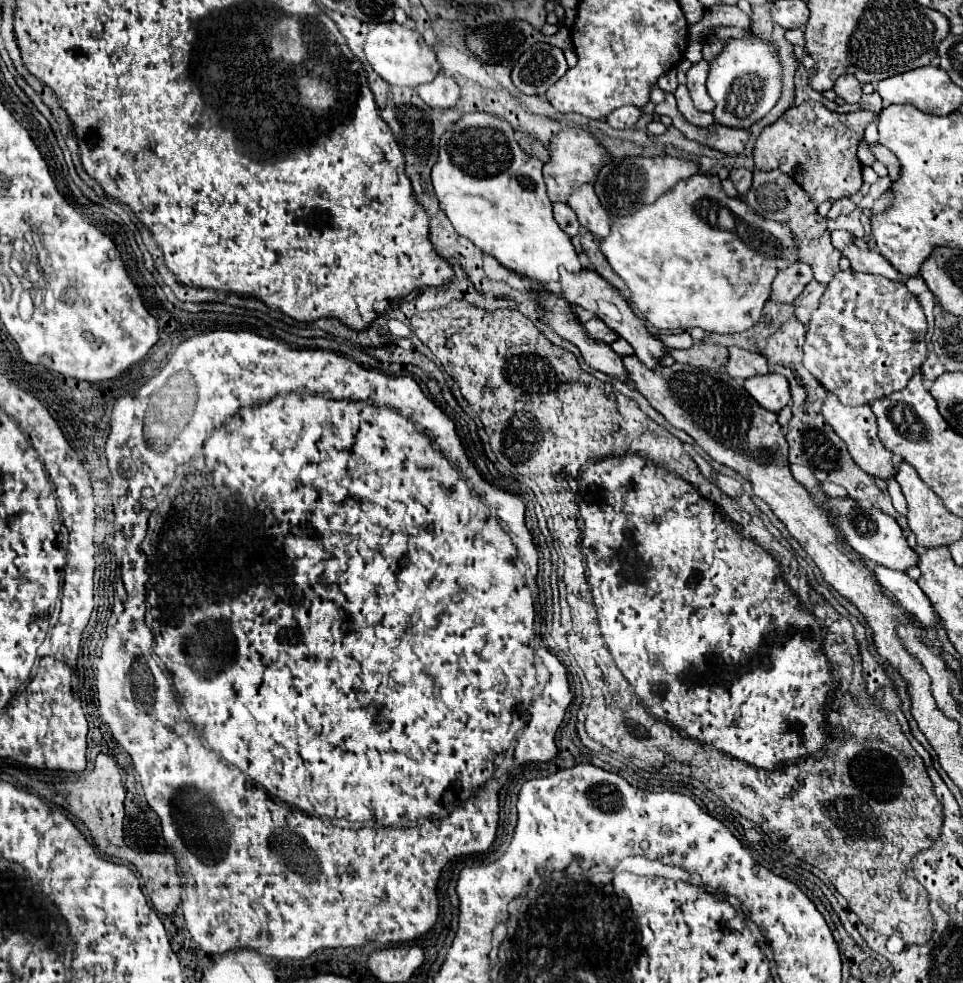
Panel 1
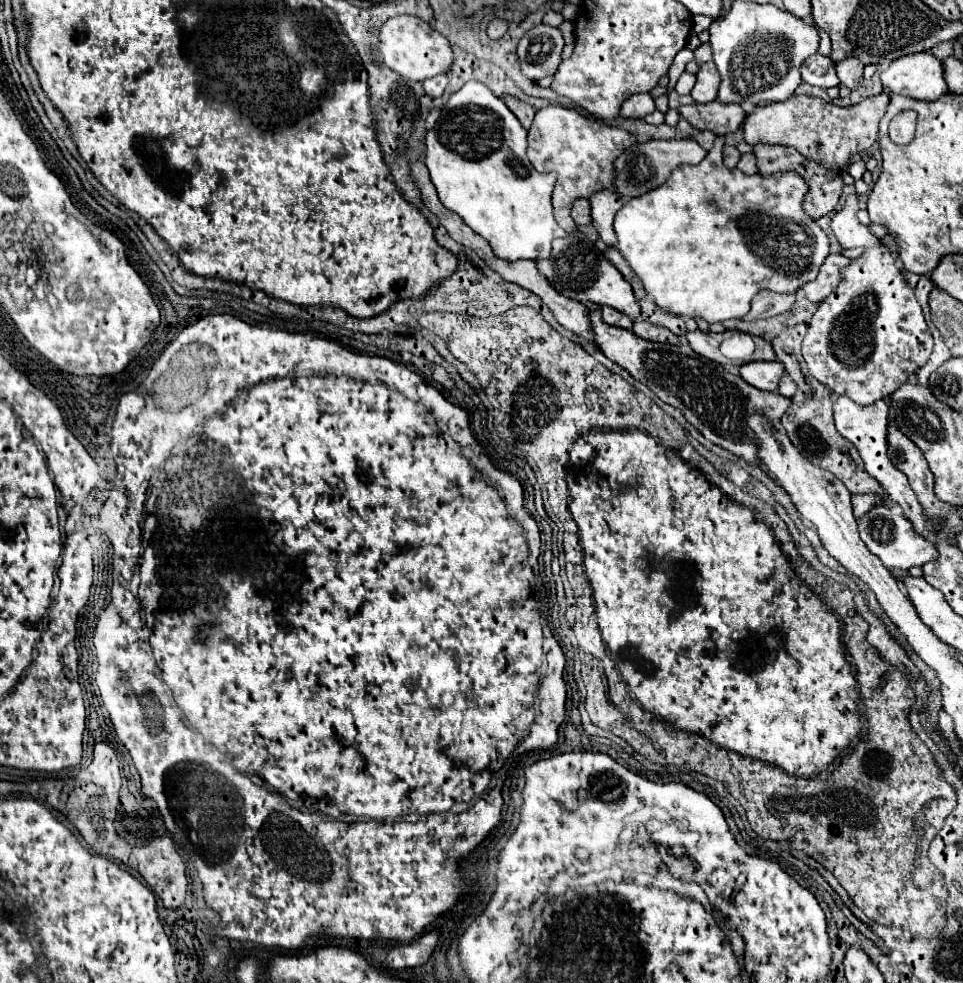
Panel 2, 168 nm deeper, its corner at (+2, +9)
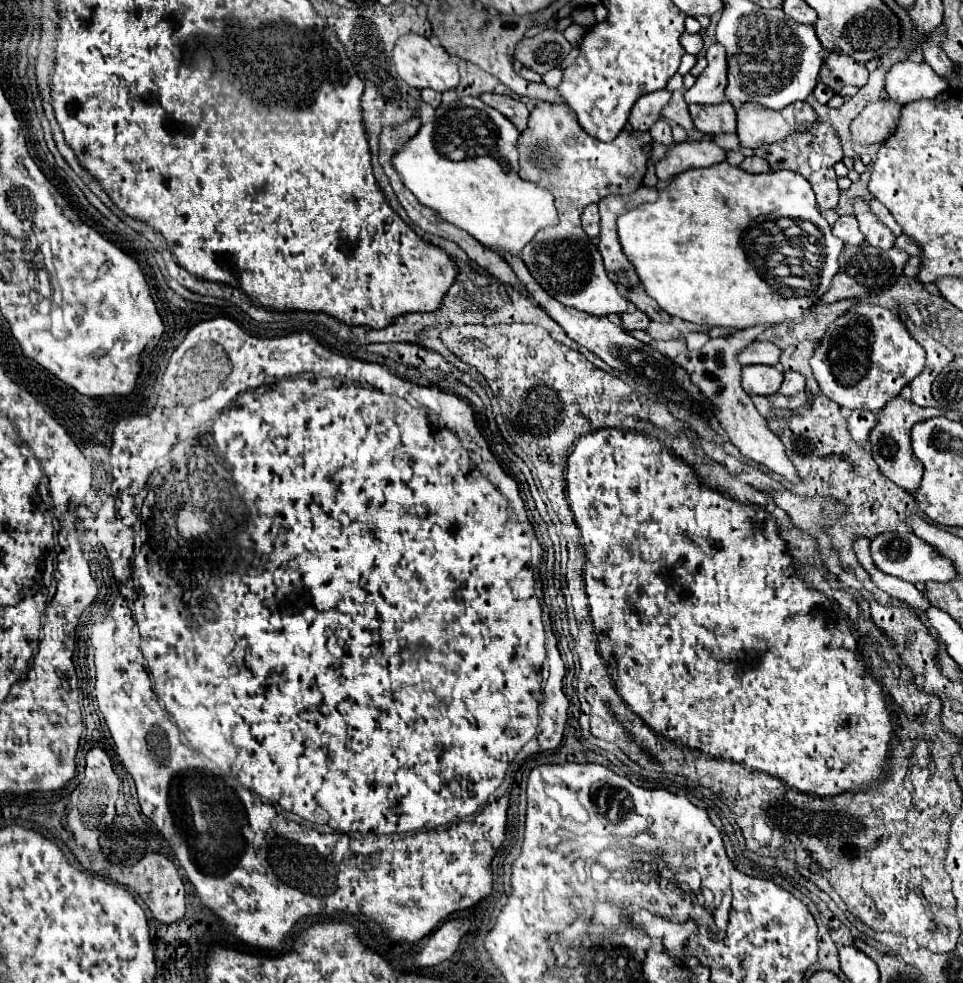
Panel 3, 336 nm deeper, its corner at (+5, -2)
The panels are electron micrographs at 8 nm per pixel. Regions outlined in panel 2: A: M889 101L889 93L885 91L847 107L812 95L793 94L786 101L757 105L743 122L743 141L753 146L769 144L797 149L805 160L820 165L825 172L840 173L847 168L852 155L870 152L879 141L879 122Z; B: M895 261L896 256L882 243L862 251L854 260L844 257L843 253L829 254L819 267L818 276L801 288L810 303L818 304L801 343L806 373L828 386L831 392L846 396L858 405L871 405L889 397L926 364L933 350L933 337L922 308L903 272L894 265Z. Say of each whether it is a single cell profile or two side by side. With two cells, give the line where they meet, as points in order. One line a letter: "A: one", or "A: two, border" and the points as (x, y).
A: one
B: two, border (851, 261), (839, 270), (840, 279), (837, 285), (818, 304)

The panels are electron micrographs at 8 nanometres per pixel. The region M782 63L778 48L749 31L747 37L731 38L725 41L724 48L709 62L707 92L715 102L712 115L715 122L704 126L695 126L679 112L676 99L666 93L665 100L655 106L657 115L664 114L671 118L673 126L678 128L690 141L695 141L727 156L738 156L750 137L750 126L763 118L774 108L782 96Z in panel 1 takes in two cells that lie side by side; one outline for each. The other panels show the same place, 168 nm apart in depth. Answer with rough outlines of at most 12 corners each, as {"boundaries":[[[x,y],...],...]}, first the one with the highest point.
{"boundaries":[[[749,31],[709,62],[715,122],[750,129],[782,96],[778,48]],[[666,93],[655,106],[657,115],[671,118],[690,141],[727,156],[738,156],[750,137],[749,129],[713,122],[695,126],[679,112]]]}

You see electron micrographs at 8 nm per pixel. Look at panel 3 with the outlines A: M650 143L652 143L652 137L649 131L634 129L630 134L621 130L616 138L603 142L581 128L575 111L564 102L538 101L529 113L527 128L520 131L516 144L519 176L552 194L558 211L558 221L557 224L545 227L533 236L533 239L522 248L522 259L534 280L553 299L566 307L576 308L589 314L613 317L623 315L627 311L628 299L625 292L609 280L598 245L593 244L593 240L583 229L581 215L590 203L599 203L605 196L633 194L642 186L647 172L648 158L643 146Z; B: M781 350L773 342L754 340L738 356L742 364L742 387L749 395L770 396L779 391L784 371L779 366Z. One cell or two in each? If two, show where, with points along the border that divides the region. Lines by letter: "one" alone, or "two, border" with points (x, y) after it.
A: one
B: two, border (778, 366), (752, 363), (743, 367)

